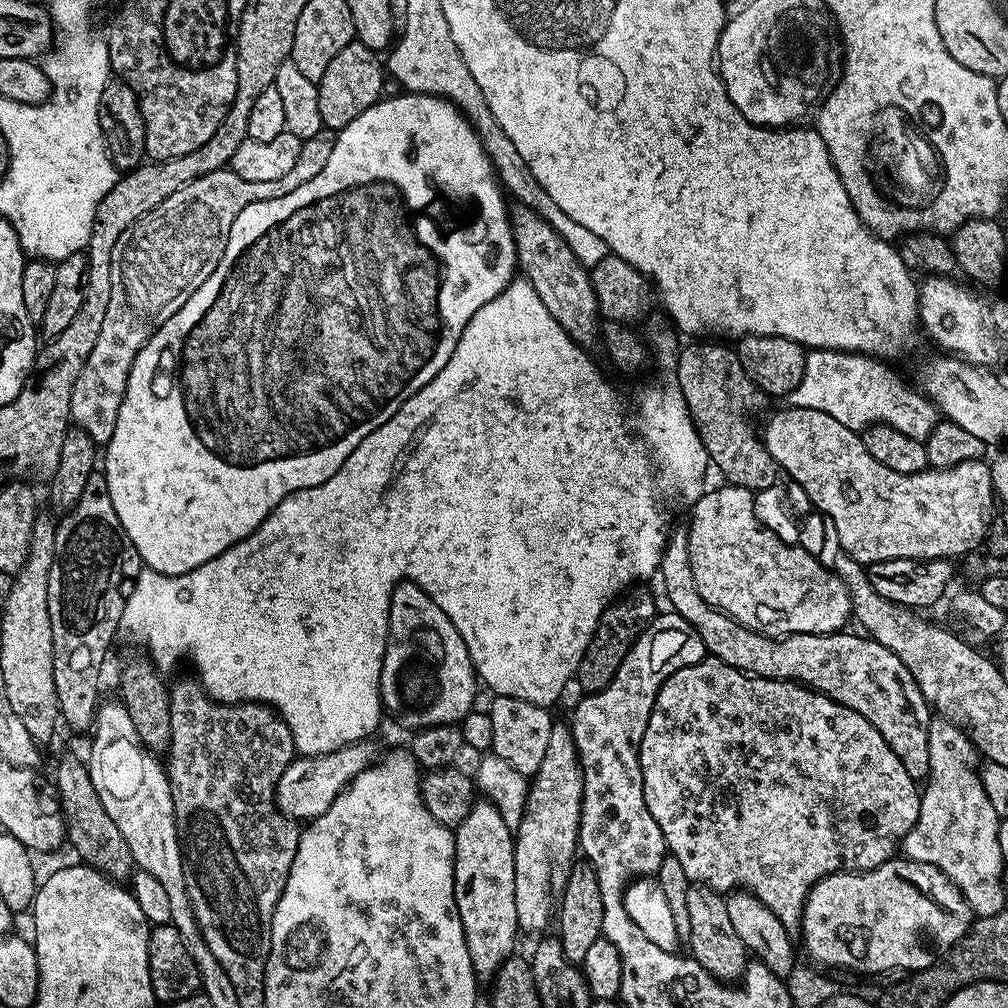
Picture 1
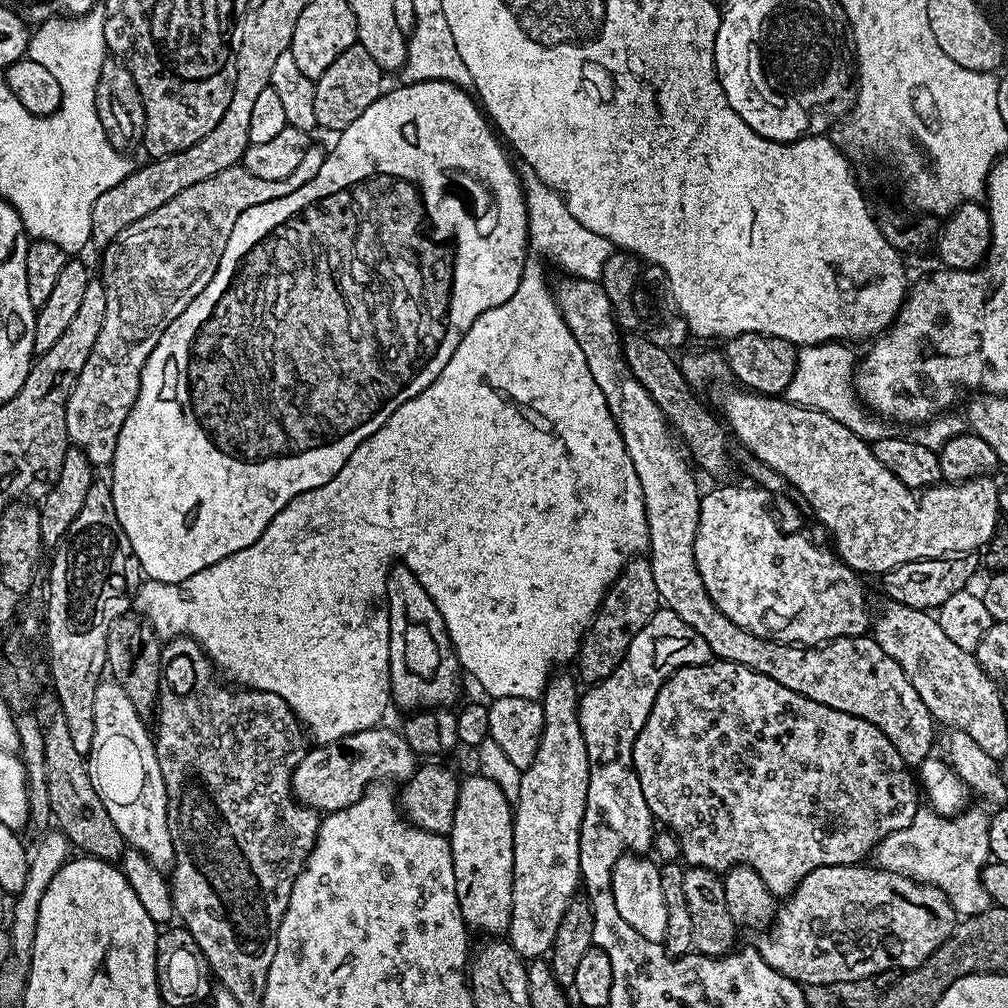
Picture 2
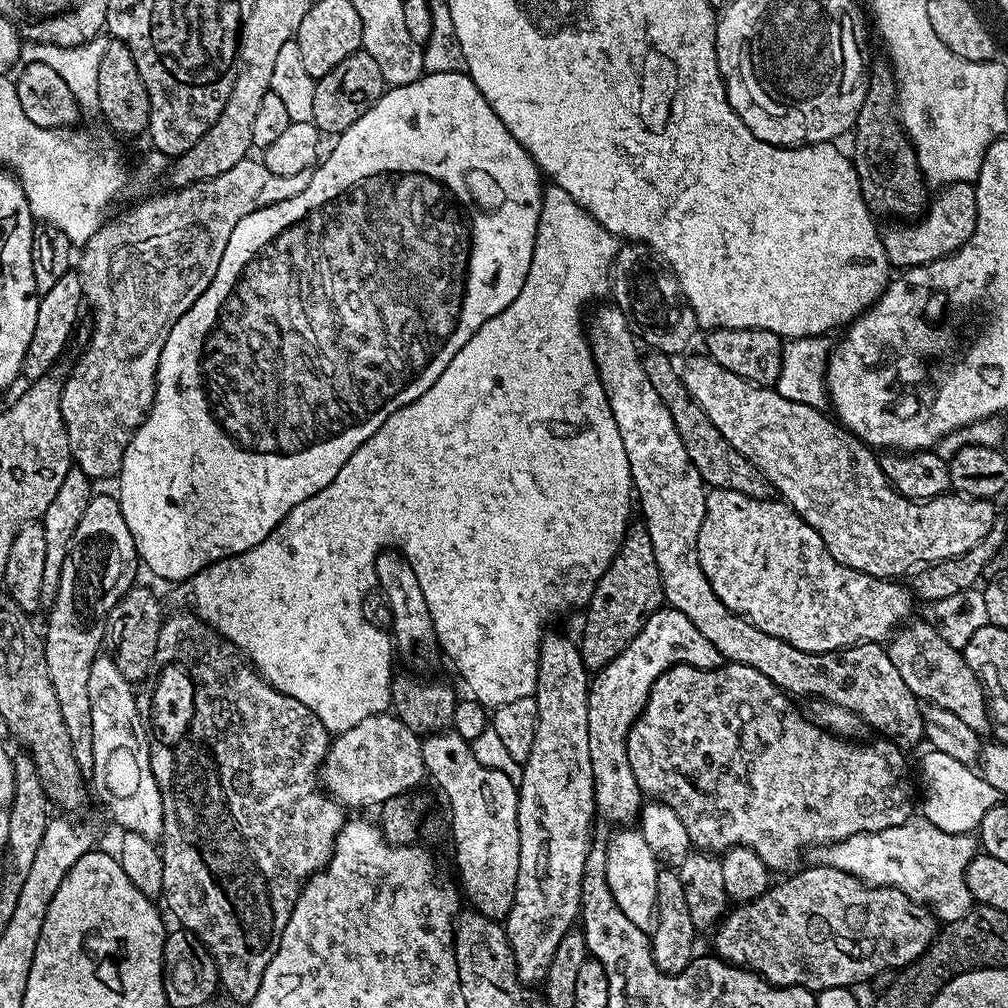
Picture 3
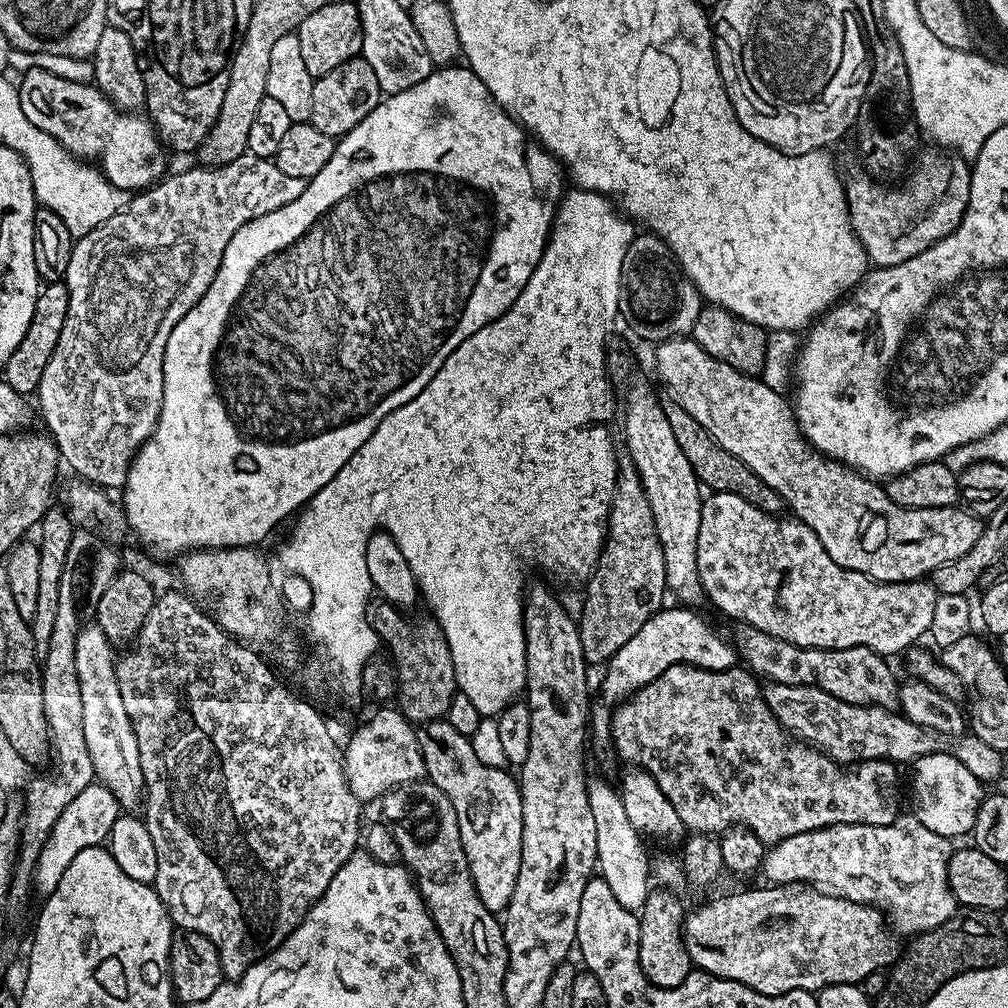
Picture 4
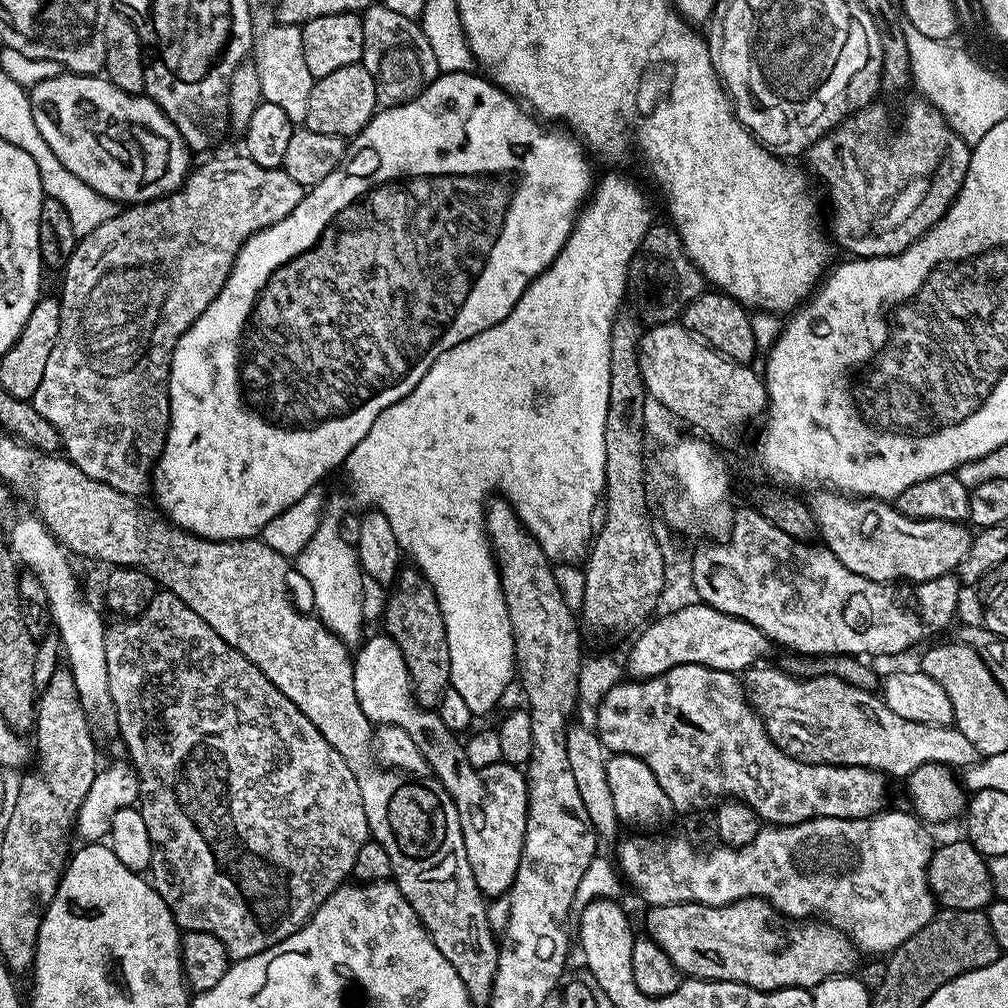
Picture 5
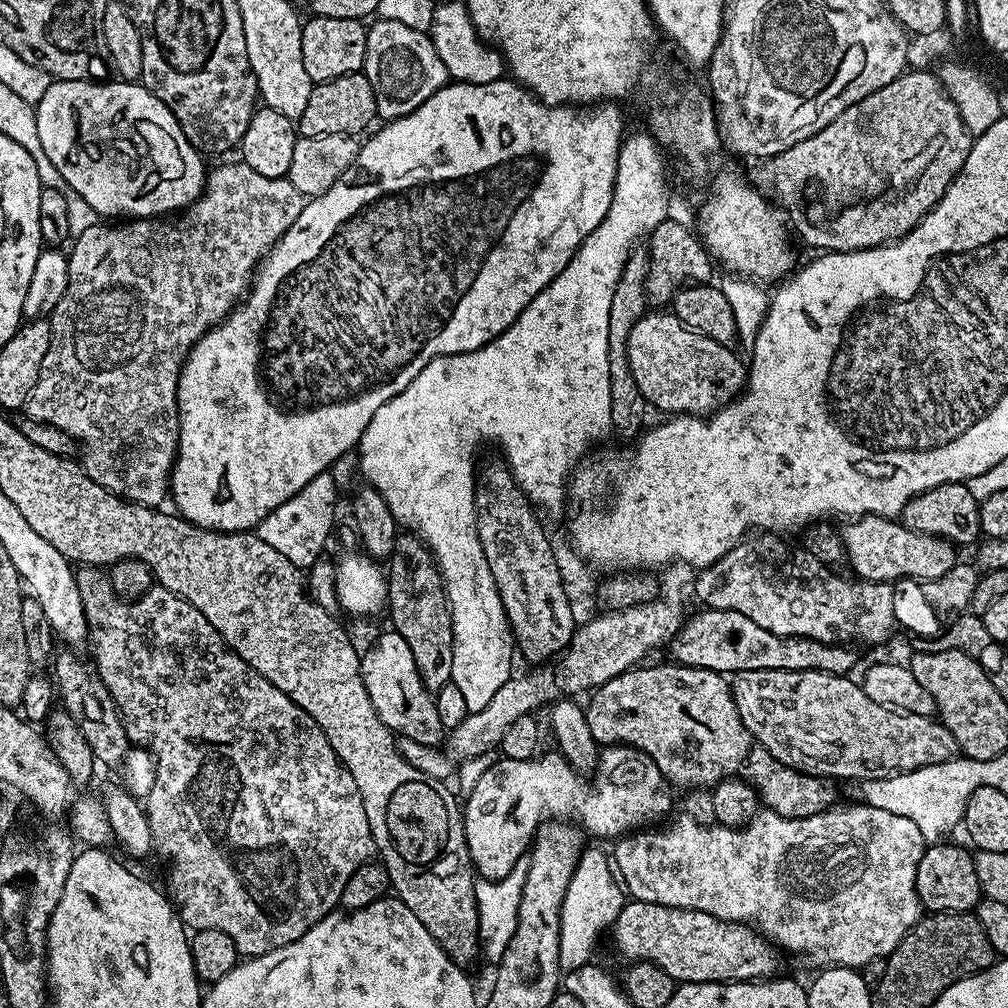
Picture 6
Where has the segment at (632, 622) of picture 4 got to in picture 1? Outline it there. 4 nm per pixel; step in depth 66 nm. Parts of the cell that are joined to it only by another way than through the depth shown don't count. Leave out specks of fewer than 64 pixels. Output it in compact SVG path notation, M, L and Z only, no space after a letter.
M633 586L626 592L620 593L609 608L598 618L598 626L590 638L590 646L586 646L586 654L582 654L582 662L574 677L575 683L580 683L580 692L591 694L600 692L618 674L618 666L626 658L626 654L634 646L634 642L650 626L650 622L658 615L656 600L644 589L644 586Z

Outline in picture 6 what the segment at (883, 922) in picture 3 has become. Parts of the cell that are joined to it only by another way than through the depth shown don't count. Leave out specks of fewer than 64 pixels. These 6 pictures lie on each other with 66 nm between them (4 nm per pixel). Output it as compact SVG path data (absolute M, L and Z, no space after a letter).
M629 899L625 903L624 908L618 914L618 918L610 925L610 933L612 932L612 940L616 943L616 948L625 956L625 961L635 962L638 960L649 960L652 964L658 965L662 970L666 970L666 974L670 974L670 978L680 984L718 984L721 982L755 982L771 977L772 972L776 968L776 956L778 952L773 945L769 944L755 927L746 924L737 924L731 920L723 920L722 918L714 918L714 914L706 914L702 910L686 910L685 908L667 908L661 904L654 902L642 902L641 900Z

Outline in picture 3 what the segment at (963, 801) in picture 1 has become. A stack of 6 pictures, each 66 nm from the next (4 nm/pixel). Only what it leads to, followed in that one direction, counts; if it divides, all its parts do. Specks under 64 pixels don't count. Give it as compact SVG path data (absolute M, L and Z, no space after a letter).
M913 818L902 826L854 834L845 840L825 844L819 852L819 863L823 867L842 870L869 886L902 890L916 903L931 909L937 921L957 920L974 907L966 886L966 870L978 855L975 835L946 833L925 818Z

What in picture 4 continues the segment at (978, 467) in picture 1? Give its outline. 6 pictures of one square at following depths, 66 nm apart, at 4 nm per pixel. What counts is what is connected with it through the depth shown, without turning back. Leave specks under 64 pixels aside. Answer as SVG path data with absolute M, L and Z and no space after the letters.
M691 338L662 340L655 345L655 348L656 372L660 375L661 382L668 387L667 395L675 400L678 406L682 406L682 410L686 410L686 414L690 414L690 418L695 418L702 426L702 430L706 430L712 435L714 442L718 446L722 446L722 450L730 450L730 454L734 454L734 458L746 462L746 466L750 466L750 470L754 474L758 474L758 478L762 478L762 482L766 482L766 486L770 486L770 490L777 492L784 499L787 511L789 513L792 511L791 515L795 519L799 520L801 524L804 524L810 530L814 530L818 542L822 542L826 554L830 554L830 558L834 558L834 562L838 562L838 566L842 566L846 570L854 570L855 572L866 574L871 580L878 580L885 584L899 584L905 580L919 580L927 577L938 566L962 558L962 554L966 554L966 550L970 550L970 546L974 546L974 542L978 542L978 538L984 529L984 524L981 517L973 516L971 511L965 510L960 506L953 506L951 508L923 508L922 510L903 508L902 506L898 506L898 502L890 502L887 491L881 485L879 488L876 485L879 483L875 479L865 476L862 472L857 472L856 469L848 467L847 464L841 464L839 460L833 460L831 456L825 456L823 452L816 451L808 443L804 433L800 431L800 423L796 421L793 405L789 401L787 404L783 400L785 397L781 393L770 389L760 378L747 376L744 372L734 370L734 366L726 366L726 362L718 362L718 358L710 358L710 354L706 354L706 350L702 350L702 346L698 346L698 342Z

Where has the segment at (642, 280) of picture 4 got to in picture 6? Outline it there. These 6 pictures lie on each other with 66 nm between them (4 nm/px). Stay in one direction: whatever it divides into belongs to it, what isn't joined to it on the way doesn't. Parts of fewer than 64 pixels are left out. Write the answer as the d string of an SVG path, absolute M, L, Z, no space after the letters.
M661 219L660 225L646 237L646 251L648 269L644 282L644 298L649 305L671 305L681 288L690 284L707 284L713 279L714 261L709 256L708 249L693 229L680 226L677 222Z

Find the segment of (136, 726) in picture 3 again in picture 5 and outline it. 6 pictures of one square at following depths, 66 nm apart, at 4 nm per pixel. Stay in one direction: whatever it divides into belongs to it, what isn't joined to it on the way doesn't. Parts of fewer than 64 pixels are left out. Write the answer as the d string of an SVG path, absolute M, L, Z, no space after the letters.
M29 516L13 522L7 541L10 551L27 571L36 575L42 590L46 590L49 617L60 636L64 660L74 678L80 705L97 725L100 723L104 728L115 729L116 711L110 698L110 680L106 678L106 622L80 592L64 545L52 539L52 533L39 518Z

